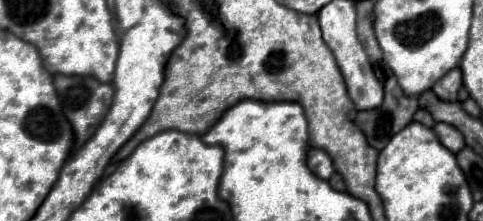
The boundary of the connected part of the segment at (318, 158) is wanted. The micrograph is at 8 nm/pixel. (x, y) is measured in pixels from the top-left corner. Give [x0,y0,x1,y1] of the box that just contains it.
[308,148,334,180]

